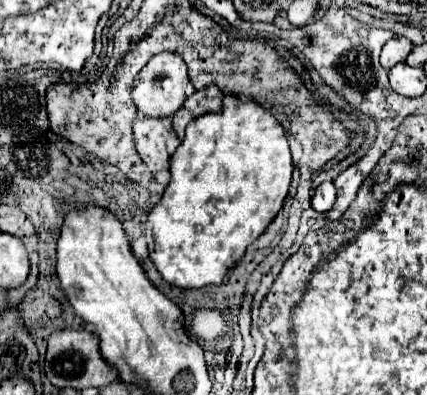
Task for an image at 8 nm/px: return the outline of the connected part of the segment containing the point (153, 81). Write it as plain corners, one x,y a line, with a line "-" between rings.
158,53
138,73
138,81
134,83
130,97
132,97
138,113
142,113
144,117
150,117
150,119
172,117
186,101
188,83
190,83
190,79
188,79
186,63
182,61
182,57
178,57
176,53

